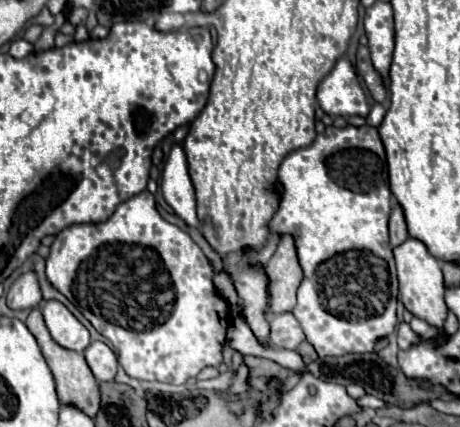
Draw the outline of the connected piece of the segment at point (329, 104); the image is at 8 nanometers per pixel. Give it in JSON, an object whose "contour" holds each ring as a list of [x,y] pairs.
{"contour":[[[340,59],[318,85],[318,103],[328,115],[366,117],[370,105],[350,61]]]}

